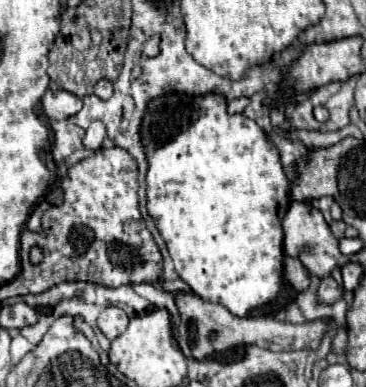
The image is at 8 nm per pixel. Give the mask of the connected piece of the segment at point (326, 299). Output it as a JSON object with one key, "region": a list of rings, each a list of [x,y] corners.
{"region":[[[323,277],[321,285],[319,285],[319,299],[323,303],[333,303],[343,295],[343,289],[339,287],[339,283],[333,277]]]}

